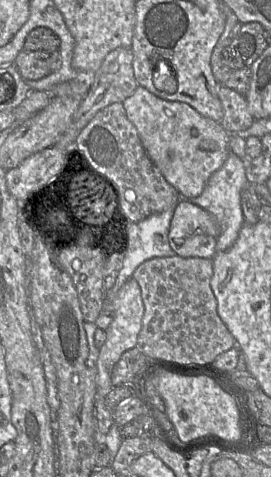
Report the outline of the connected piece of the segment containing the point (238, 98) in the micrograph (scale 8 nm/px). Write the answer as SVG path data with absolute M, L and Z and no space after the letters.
M219 86L218 96L224 112L220 123L228 133L241 133L253 124L255 119L249 111L244 95L228 87Z

